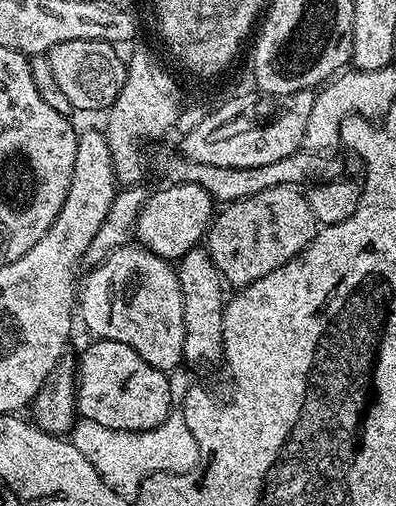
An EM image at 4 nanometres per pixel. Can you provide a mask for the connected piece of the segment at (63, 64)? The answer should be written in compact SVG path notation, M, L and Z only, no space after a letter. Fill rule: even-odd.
M69 39L69 43L57 43L57 47L45 54L53 70L53 79L68 97L72 110L106 111L117 99L117 95L121 95L121 87L125 87L127 63L124 54L119 54L115 49L118 48L109 41Z

